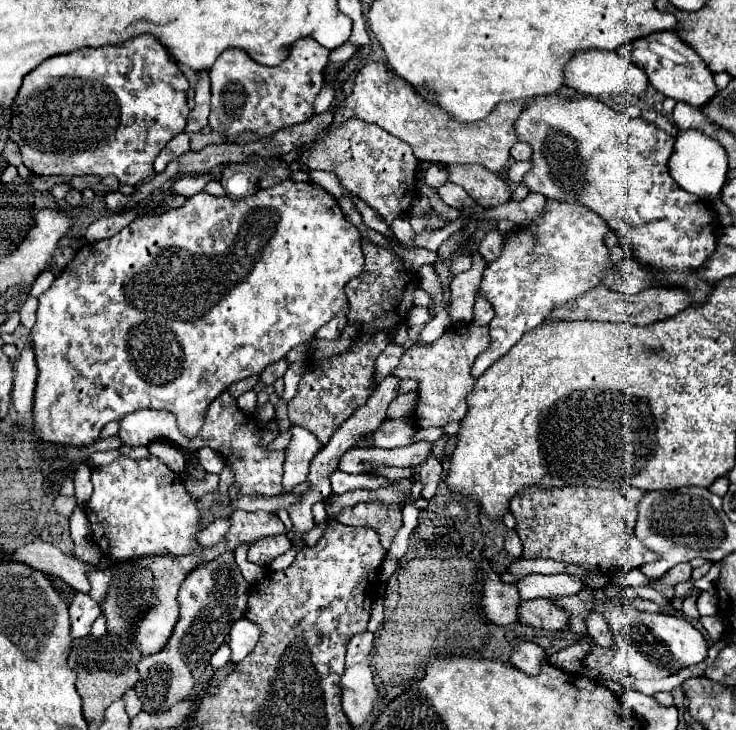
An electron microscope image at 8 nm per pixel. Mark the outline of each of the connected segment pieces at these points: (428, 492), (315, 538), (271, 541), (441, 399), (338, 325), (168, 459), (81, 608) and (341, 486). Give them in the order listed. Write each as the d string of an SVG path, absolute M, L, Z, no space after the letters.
M430 456L424 464L414 466L414 470L420 474L420 478L422 478L422 482L424 482L422 496L424 496L426 500L430 500L430 498L436 494L436 488L438 488L440 480L442 480L442 474L444 474L442 464L440 464L434 456Z
M324 520L322 524L314 524L314 528L308 530L308 532L304 534L306 546L314 546L314 544L316 544L316 542L318 542L322 537L324 530L326 530L326 520Z
M282 534L282 536L266 536L264 540L256 540L256 544L250 546L248 550L248 560L266 568L270 562L278 556L282 556L286 550L292 548L292 542Z
M456 324L446 330L432 346L412 346L404 352L398 368L392 372L400 378L418 380L418 408L414 414L414 424L418 428L444 426L454 420L462 420L468 412L468 394L474 388L476 378L472 376L472 364L482 350L490 344L488 326L476 324Z
M336 316L332 318L326 326L322 326L318 332L316 332L316 338L324 338L324 340L334 340L340 336L340 332L344 330L346 326L346 316Z
M154 442L152 446L148 446L148 450L158 456L172 472L176 474L184 474L184 464L186 464L186 458L184 454L172 446L172 444L164 444L164 442Z
M78 592L70 604L70 622L72 622L72 636L82 638L90 634L92 622L100 616L98 604L88 596Z
M336 470L332 474L332 492L334 494L344 494L348 490L354 490L354 488L386 488L390 486L390 480L374 480L374 482L368 482L368 476L366 474L344 474L340 470Z

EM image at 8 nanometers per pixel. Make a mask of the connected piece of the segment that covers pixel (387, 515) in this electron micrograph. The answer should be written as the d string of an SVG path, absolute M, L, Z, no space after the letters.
M380 502L356 504L354 508L342 510L340 520L342 520L342 516L349 516L349 526L364 526L376 530L382 546L388 550L394 534L402 526L400 510L402 508L398 504L388 504L388 506L380 504Z

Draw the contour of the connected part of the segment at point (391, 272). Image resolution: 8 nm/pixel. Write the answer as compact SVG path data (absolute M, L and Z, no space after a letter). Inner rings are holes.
M362 236L361 248L364 250L364 258L366 258L366 264L364 264L364 272L350 280L346 284L346 296L348 296L348 302L350 302L350 310L348 310L348 324L350 322L360 322L362 324L362 332L356 340L356 344L352 346L352 350L348 354L342 354L342 356L336 356L332 360L314 360L310 362L306 374L302 376L300 380L300 386L298 386L298 394L288 402L288 418L292 424L300 424L300 426L306 426L312 434L318 436L320 444L326 444L330 438L332 438L332 432L336 432L336 428L348 420L348 416L352 416L352 412L362 406L368 396L372 394L372 388L374 388L374 360L378 358L378 354L388 346L388 336L384 334L388 328L396 326L396 324L402 324L406 322L406 310L412 306L412 292L418 288L418 278L410 272L406 272L402 266L400 266L400 260L394 252L386 250L386 248L378 248L374 246L371 241Z

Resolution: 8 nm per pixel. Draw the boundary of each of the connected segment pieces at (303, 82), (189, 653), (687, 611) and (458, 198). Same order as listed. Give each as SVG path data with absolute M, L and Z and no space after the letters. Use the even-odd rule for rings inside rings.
M300 38L290 46L290 56L278 66L262 66L254 62L244 50L224 50L210 68L212 82L212 110L208 124L220 134L234 138L240 132L252 130L260 138L272 132L300 124L314 116L312 102L324 86L324 68L328 60L328 48L316 44L310 38Z
M226 552L224 556L218 556L216 560L210 560L200 568L194 568L184 578L178 592L180 616L172 630L172 636L160 652L144 656L138 662L140 680L136 682L136 692L142 700L142 710L168 710L172 704L186 698L194 690L194 686L198 686L210 656L224 642L224 636L230 632L234 620L240 620L244 616L248 590L250 584L244 580L232 552Z
M692 592L690 596L684 598L684 604L682 604L682 612L686 618L698 618L698 610L696 610L696 598L698 598L700 592Z
M446 182L444 186L440 186L438 194L444 200L444 204L448 204L452 208L462 210L462 208L472 208L474 206L474 200L466 194L466 190L456 186L456 184L452 184L452 182Z

